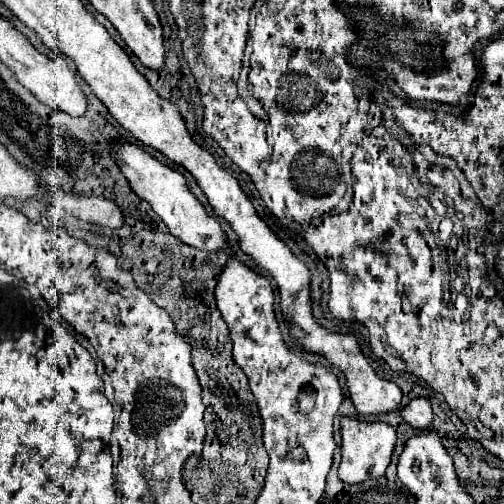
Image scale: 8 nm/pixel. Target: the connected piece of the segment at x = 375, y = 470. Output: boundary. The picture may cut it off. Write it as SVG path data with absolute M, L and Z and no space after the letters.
M342 418L340 438L342 438L342 446L340 446L342 462L338 468L338 476L344 484L354 486L364 480L376 480L384 476L394 452L394 444L396 444L396 430L392 426L382 424L382 422L360 422L352 418Z

